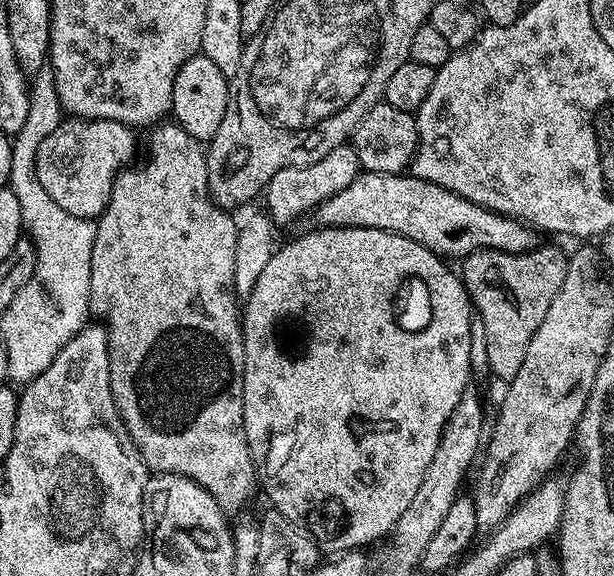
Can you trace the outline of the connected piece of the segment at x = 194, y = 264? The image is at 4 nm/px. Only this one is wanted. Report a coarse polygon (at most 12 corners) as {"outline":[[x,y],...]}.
{"outline":[[177,122],[92,241],[114,411],[238,511],[236,225]]}

